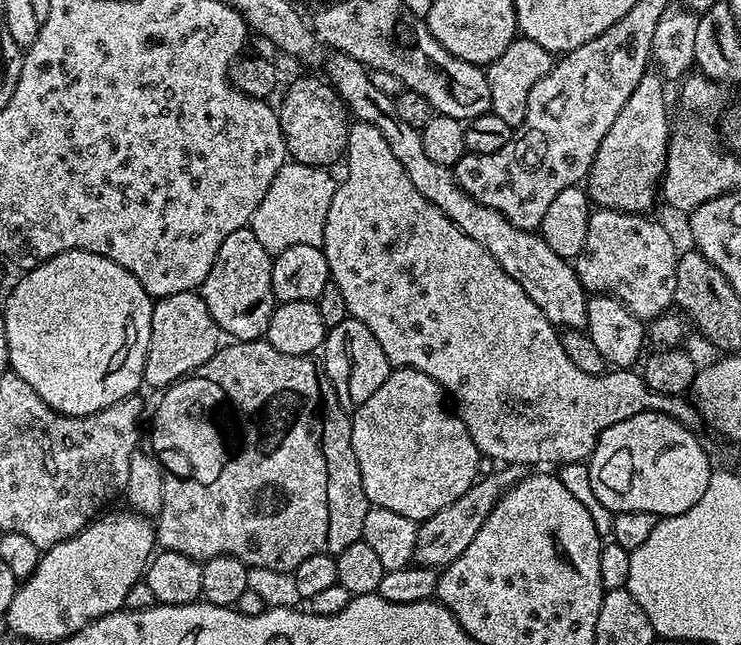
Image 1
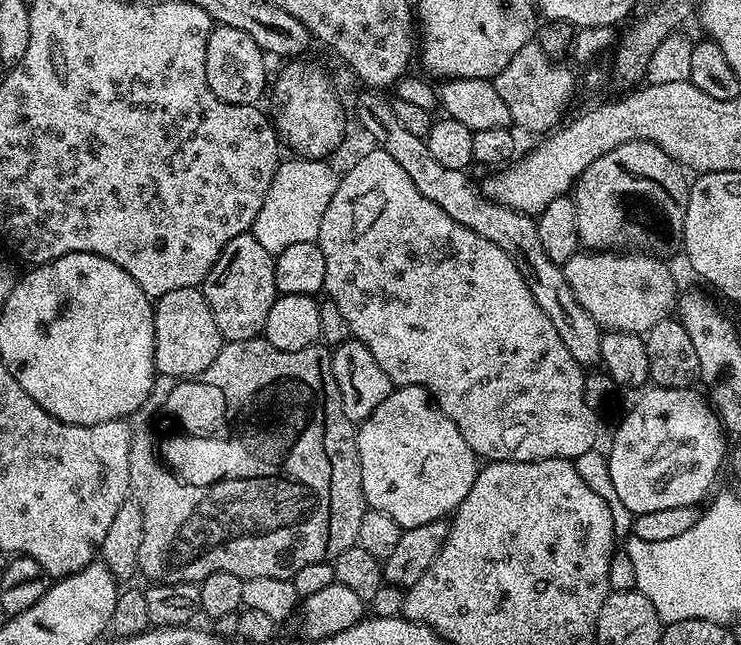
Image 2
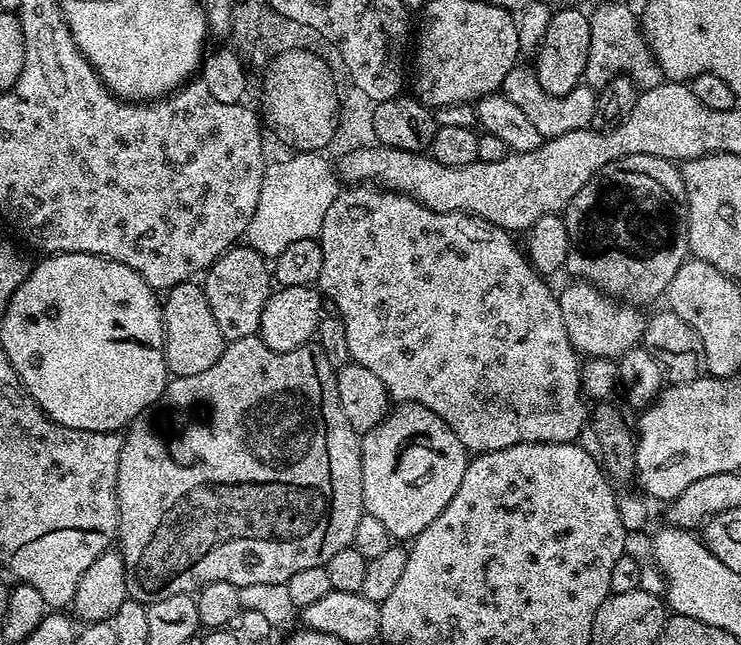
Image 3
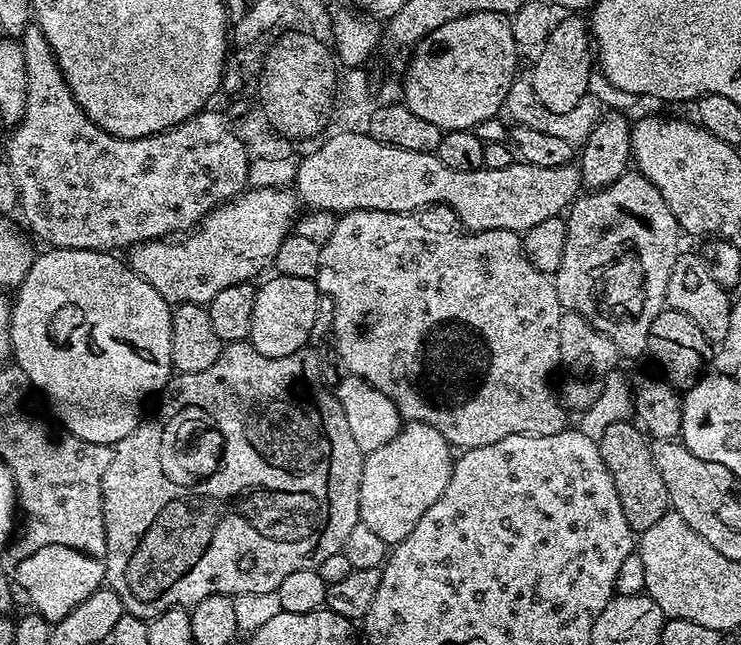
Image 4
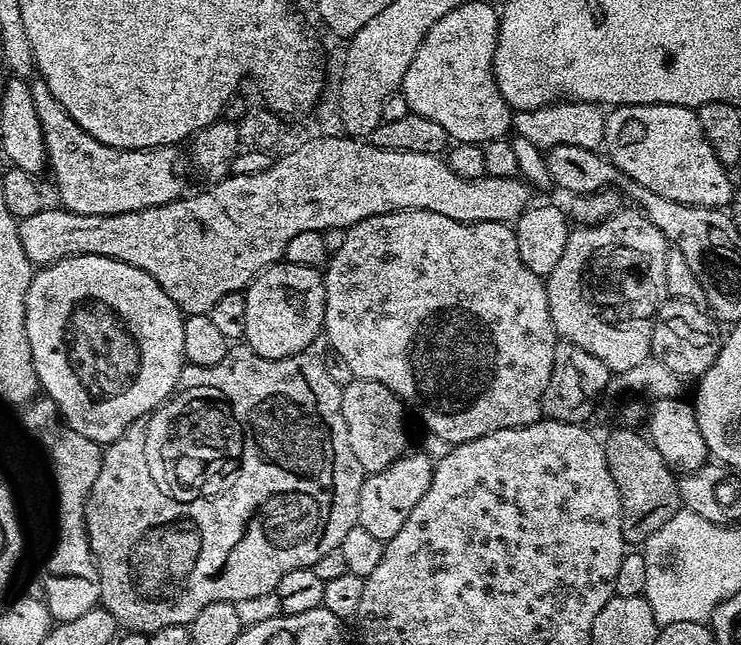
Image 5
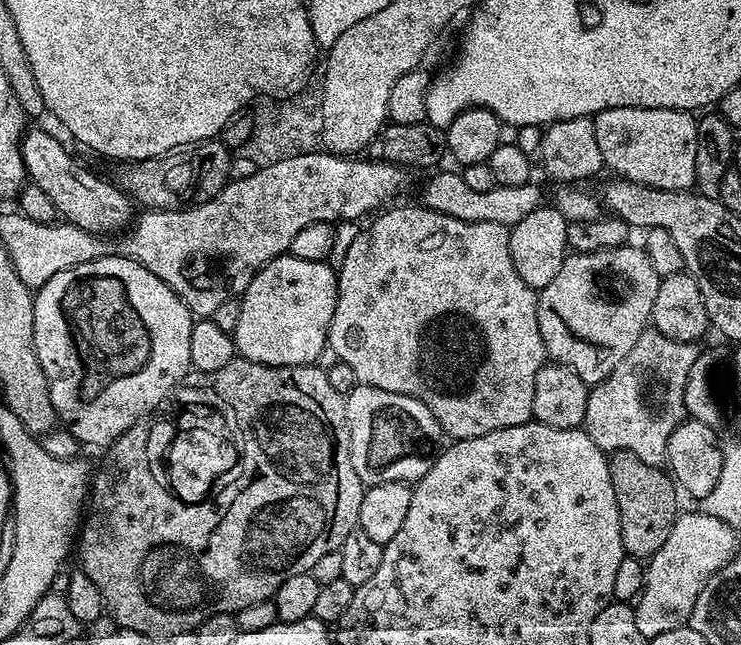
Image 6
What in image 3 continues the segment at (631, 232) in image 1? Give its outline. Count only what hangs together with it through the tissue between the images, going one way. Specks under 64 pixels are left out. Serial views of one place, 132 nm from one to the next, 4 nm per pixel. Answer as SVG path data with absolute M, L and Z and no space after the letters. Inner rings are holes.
M568 282L564 289L559 289L558 299L562 310L562 326L566 326L566 334L570 338L572 347L584 358L606 358L607 360L619 361L626 350L637 347L644 339L644 326L646 316L639 307L629 306L623 302L617 302L611 296L597 292L592 284L583 282Z

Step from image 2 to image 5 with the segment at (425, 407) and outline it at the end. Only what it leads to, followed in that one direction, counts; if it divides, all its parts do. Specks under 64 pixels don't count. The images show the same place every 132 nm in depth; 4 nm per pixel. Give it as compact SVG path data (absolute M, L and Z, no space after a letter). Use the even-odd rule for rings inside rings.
M409 451L394 461L386 470L365 475L362 490L358 494L358 522L374 538L388 541L402 530L402 522L410 518L410 510L418 506L422 494L430 487L434 467L433 457L424 452Z

